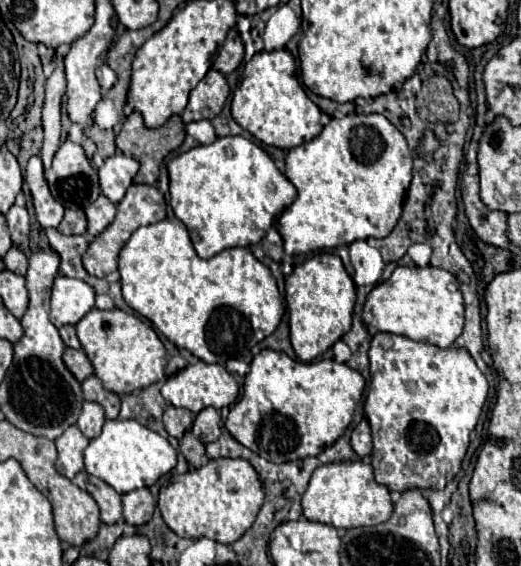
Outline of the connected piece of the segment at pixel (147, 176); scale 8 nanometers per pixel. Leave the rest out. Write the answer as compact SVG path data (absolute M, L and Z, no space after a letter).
M133 111L127 119L125 119L125 123L123 123L123 127L121 127L121 131L119 131L119 135L117 135L117 147L127 155L127 157L133 157L133 159L137 159L139 161L139 173L135 175L135 183L141 183L141 185L155 185L157 183L157 177L159 177L159 163L163 161L163 157L169 153L169 151L173 151L173 149L177 149L181 143L183 143L183 139L185 139L185 125L183 125L183 121L181 121L181 117L179 115L173 115L163 127L159 127L159 129L147 129L145 125L143 125L143 117L137 113L137 111Z

